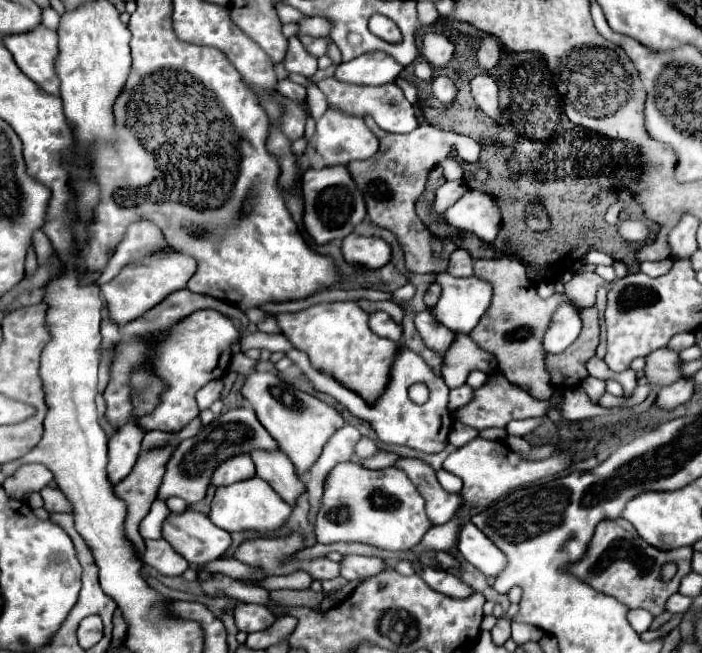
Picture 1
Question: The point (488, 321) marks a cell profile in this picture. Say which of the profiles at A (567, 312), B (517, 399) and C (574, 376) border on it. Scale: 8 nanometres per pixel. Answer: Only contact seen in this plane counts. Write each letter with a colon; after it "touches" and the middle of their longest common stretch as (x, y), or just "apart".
A: touches (547, 325)
B: touches (526, 391)
C: touches (545, 365)

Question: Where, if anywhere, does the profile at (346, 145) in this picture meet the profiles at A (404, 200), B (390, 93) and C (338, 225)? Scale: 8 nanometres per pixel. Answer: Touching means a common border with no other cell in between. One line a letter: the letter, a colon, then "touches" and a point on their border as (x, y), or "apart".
A: touches (377, 140)
B: touches (346, 113)
C: touches (334, 165)

